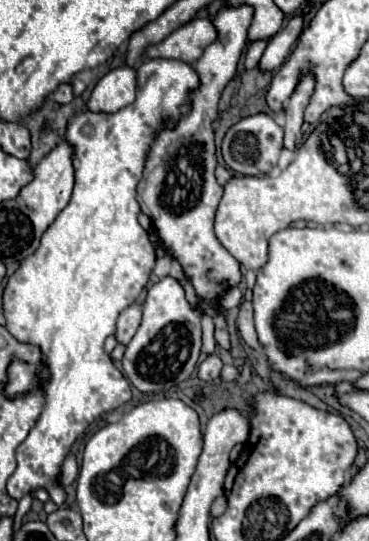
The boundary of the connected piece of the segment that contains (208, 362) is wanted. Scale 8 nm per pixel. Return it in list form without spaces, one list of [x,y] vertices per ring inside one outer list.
[[[215,353],[209,355],[203,363],[199,363],[199,379],[201,381],[213,381],[213,379],[217,379],[219,373],[221,373],[221,367],[223,367],[221,359]]]

